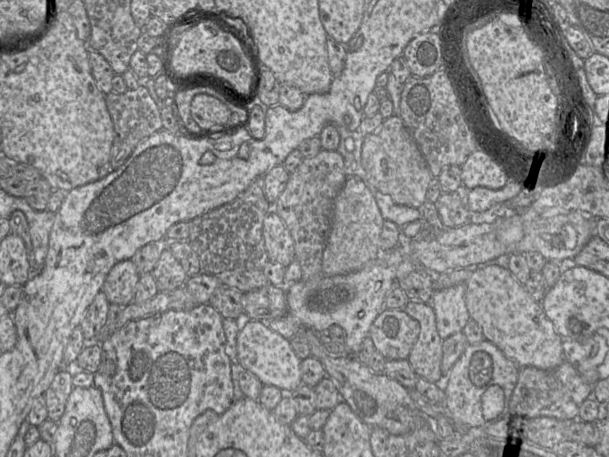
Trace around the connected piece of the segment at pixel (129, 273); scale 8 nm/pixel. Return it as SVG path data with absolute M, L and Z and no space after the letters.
M132 259L122 260L113 265L102 286L109 303L120 306L132 303L140 275Z

